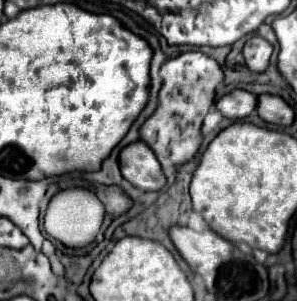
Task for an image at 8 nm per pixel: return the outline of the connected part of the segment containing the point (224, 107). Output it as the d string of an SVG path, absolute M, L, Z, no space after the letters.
M232 90L228 94L224 94L218 102L216 102L216 108L218 112L224 116L224 118L230 118L230 120L242 120L246 118L254 108L256 108L256 102L258 98L246 90Z

